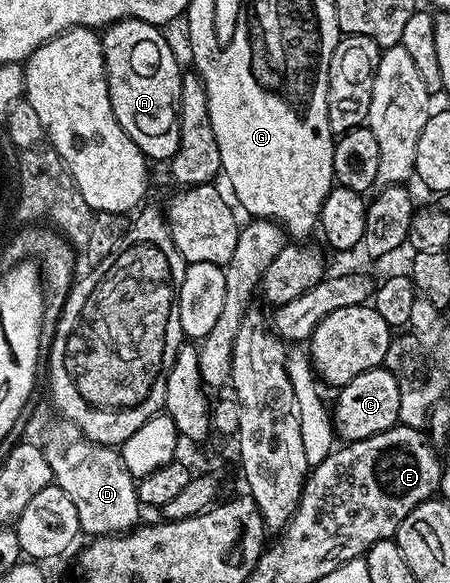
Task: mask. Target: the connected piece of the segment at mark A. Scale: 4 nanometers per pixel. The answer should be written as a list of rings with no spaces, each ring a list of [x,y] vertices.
[[[123,18],[103,27],[100,34],[102,56],[106,64],[106,80],[110,92],[110,108],[114,108],[114,120],[122,124],[122,132],[138,144],[145,159],[153,163],[167,163],[178,152],[180,139],[180,80],[182,69],[170,43],[164,39],[165,31],[154,24],[146,24],[146,20]]]

